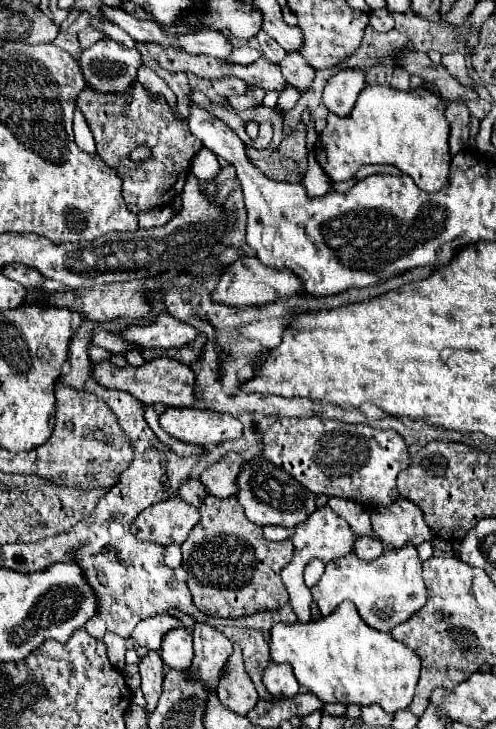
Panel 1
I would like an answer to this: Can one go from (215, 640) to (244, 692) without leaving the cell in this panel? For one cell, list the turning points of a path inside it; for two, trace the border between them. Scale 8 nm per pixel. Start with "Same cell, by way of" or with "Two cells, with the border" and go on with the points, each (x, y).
Two cells, with the border (216, 689), (217, 685), (219, 685), (219, 679), (221, 678), (223, 667), (226, 665), (228, 658), (232, 655), (234, 646)

